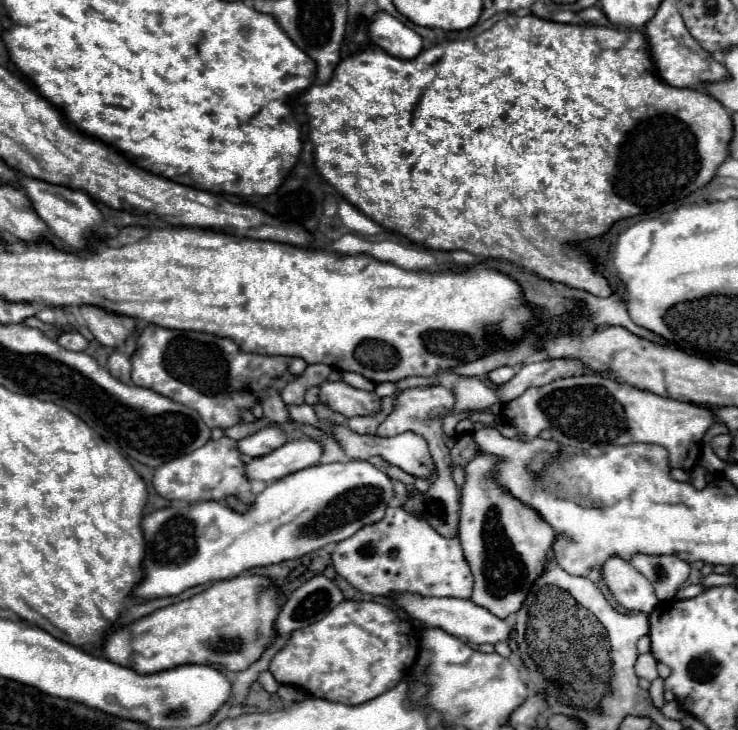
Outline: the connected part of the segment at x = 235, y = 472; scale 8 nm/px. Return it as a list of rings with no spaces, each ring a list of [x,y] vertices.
[[[224,435],[218,441],[210,439],[200,449],[156,467],[154,489],[168,501],[224,501],[228,495],[234,495],[238,501],[250,505],[252,489],[250,479],[244,475],[244,465],[246,463],[238,451],[238,443]]]

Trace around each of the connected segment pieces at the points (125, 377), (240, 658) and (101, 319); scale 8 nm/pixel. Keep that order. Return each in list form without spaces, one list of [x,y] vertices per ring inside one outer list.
[[[120,351],[112,353],[108,357],[108,371],[118,379],[118,381],[124,381],[124,383],[130,383],[130,359],[126,355],[122,355]]]
[[[246,573],[228,581],[216,581],[204,593],[156,609],[108,633],[100,651],[108,661],[134,669],[140,675],[160,673],[186,663],[210,665],[228,673],[244,671],[276,641],[274,621],[282,601],[284,597],[272,589],[272,581],[264,581],[260,575]]]
[[[80,305],[78,311],[92,335],[106,347],[122,347],[136,327],[136,319],[110,313],[96,305]]]

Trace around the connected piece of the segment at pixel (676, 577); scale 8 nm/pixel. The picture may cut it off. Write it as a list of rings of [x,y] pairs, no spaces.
[[[636,553],[630,557],[630,563],[654,585],[660,601],[672,601],[690,573],[690,565],[676,555]]]

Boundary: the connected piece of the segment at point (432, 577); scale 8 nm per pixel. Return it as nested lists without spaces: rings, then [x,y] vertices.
[[[400,505],[386,509],[386,517],[376,525],[366,525],[352,537],[340,541],[332,551],[332,563],[338,575],[342,575],[352,587],[370,595],[392,595],[392,593],[418,593],[424,597],[458,597],[468,599],[472,595],[472,573],[464,561],[460,541],[440,537],[426,521],[406,513]]]

